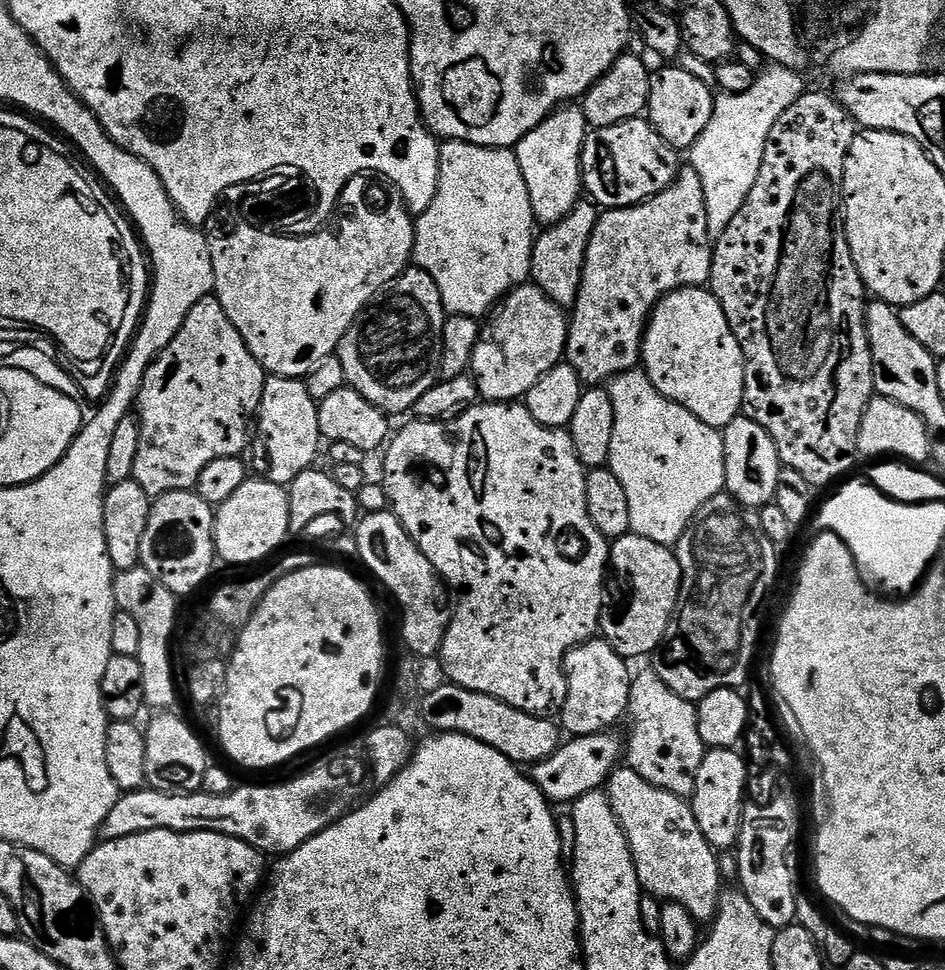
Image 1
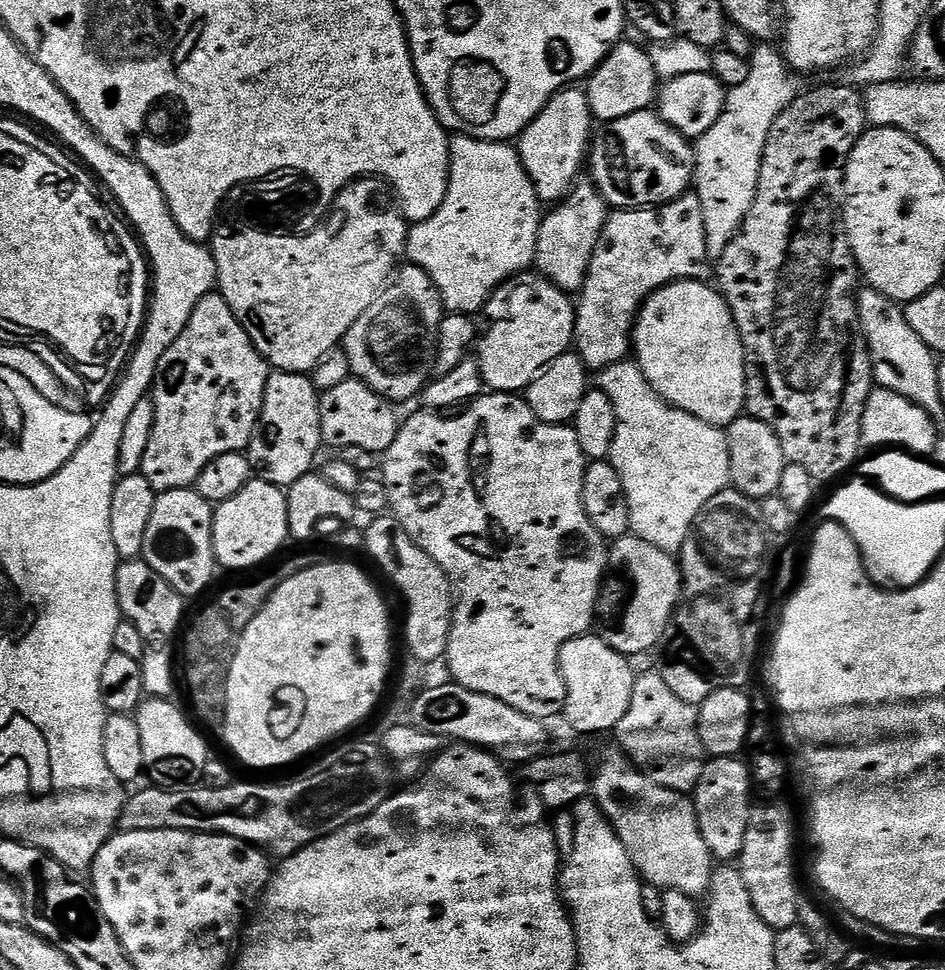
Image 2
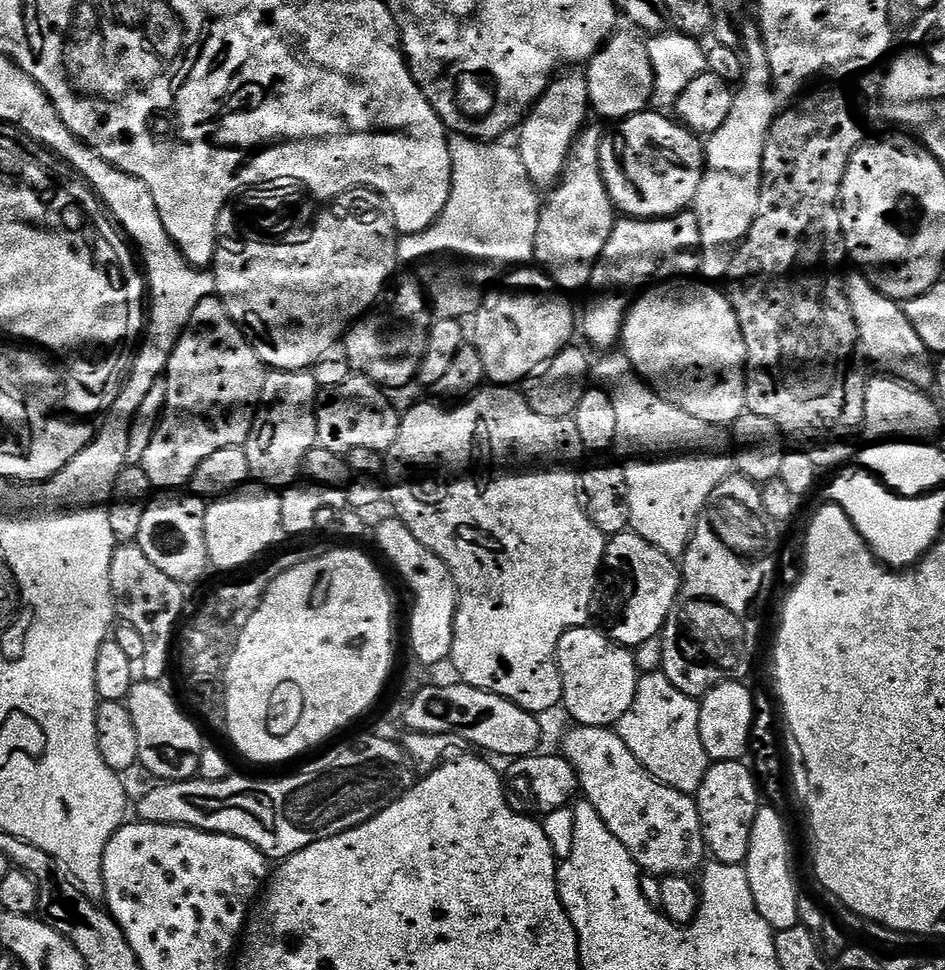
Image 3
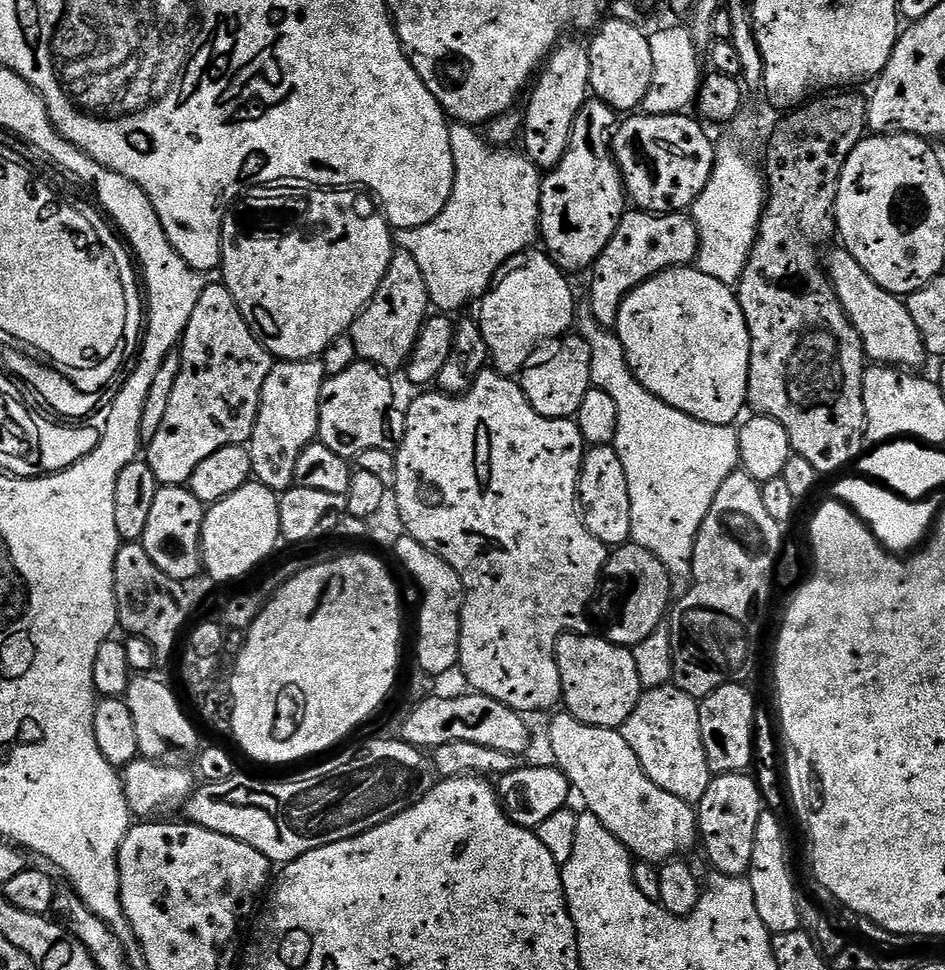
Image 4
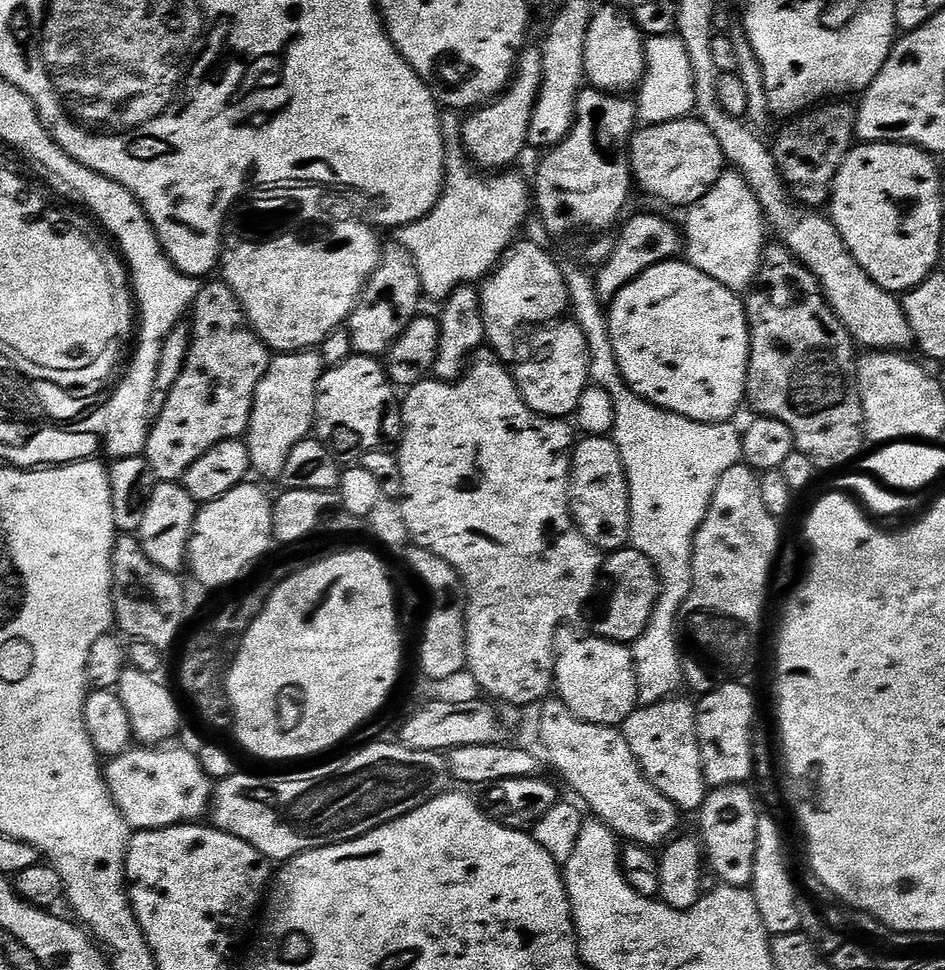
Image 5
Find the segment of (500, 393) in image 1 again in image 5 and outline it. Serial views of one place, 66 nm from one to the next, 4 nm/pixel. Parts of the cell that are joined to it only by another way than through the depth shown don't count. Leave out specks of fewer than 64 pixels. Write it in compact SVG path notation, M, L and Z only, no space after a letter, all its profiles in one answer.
M517 239L504 253L500 263L479 289L487 347L492 347L497 352L495 355L504 362L517 359L516 343L520 340L520 331L527 324L547 325L559 321L570 308L564 268L548 257L546 249L539 248L532 240L524 239Z

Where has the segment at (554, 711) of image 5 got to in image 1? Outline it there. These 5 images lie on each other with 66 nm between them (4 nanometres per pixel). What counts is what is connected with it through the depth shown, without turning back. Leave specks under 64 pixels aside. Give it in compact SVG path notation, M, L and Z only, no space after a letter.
M618 766L612 771L606 791L628 839L641 889L661 902L686 906L697 922L715 920L722 891L720 861L717 849L702 838L691 803L652 785L629 766Z

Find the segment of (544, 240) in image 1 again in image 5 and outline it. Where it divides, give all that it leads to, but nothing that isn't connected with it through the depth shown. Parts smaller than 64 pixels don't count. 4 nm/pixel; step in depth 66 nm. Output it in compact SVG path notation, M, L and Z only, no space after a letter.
M591 86L581 91L570 134L562 143L547 149L536 168L534 208L540 211L540 220L550 235L572 236L583 228L604 234L616 219L619 221L625 215L628 195L632 188L634 192L628 146L637 127L635 99L599 92Z

